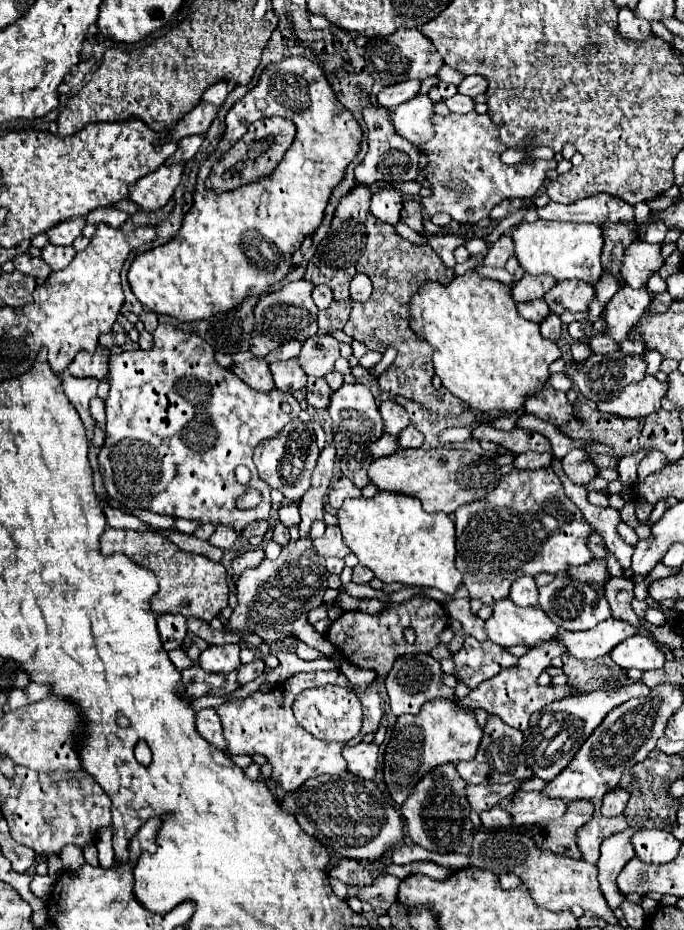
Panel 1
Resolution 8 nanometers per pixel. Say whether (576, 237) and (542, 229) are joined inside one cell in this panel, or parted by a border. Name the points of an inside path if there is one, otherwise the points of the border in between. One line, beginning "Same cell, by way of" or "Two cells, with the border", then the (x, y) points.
Same cell, by way of (559, 232)

